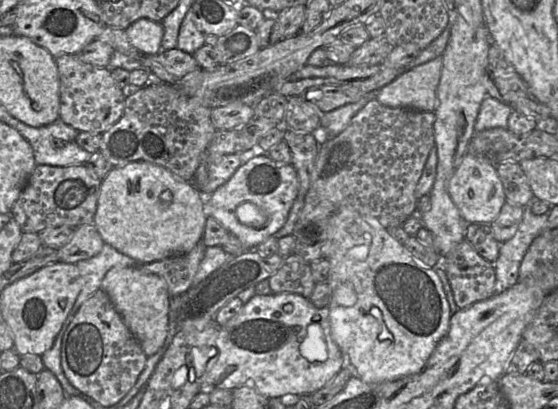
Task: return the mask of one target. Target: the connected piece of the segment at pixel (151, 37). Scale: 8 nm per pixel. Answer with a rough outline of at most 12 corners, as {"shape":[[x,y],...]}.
{"shape":[[139,19],[125,31],[140,53],[162,51],[161,22]]}

